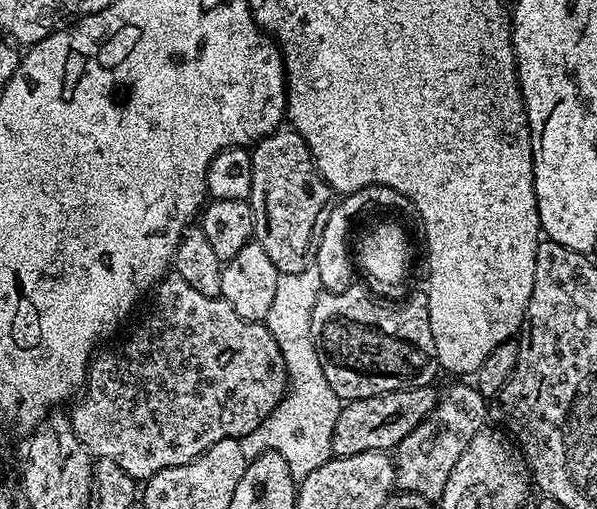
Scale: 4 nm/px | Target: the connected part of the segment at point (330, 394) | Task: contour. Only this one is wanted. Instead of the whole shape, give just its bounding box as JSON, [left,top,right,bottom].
[239,265,341,480]

